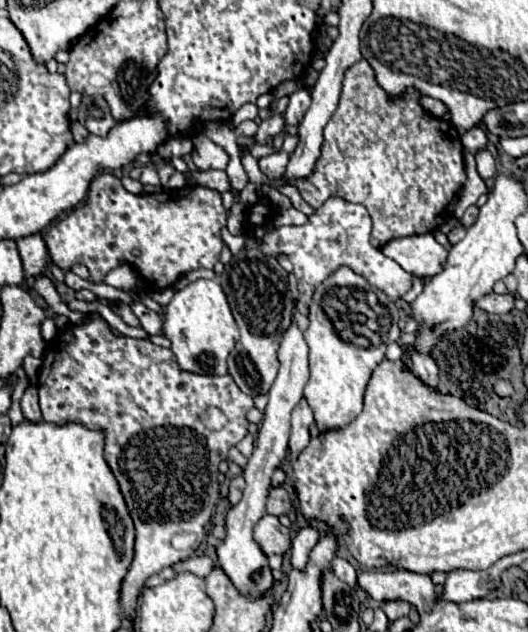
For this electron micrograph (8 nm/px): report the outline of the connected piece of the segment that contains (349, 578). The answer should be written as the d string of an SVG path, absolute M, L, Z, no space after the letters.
M335 558L335 562L333 562L333 572L335 572L335 576L337 576L341 582L345 582L345 584L351 586L351 588L357 584L355 568L353 568L347 560L343 560L343 558Z

